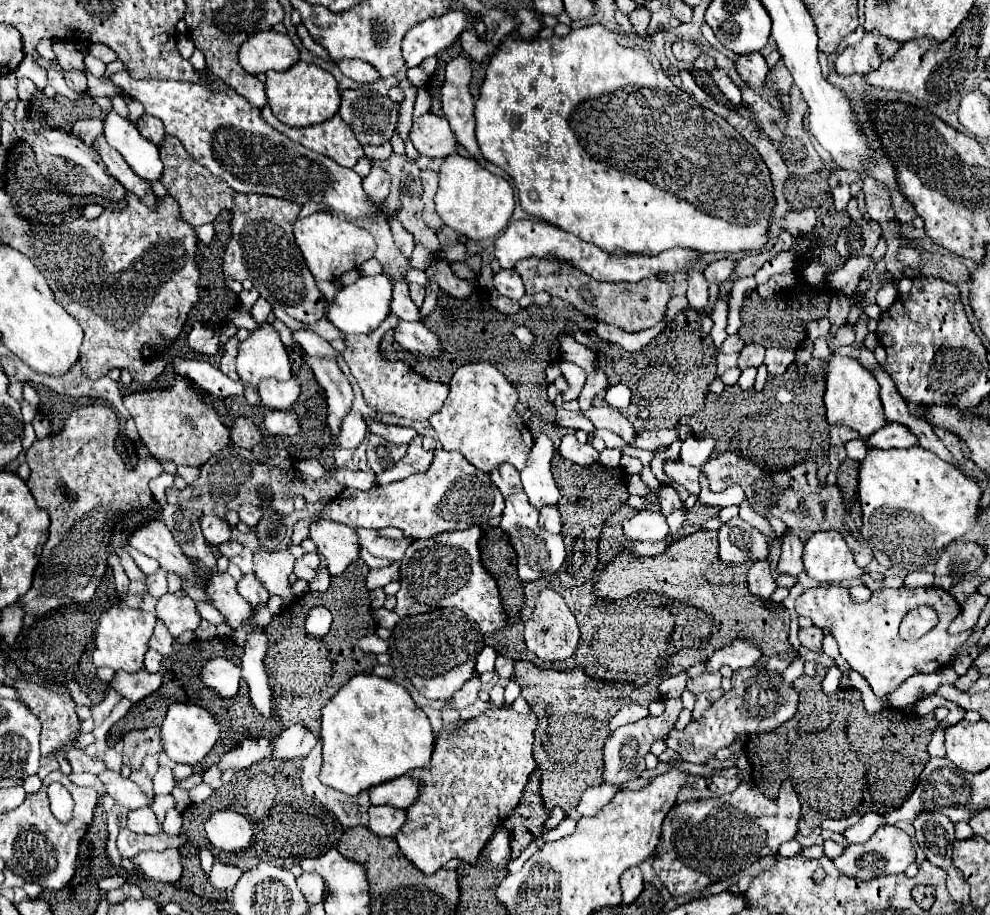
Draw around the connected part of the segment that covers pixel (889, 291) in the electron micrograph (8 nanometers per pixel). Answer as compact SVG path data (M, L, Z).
M888 281L888 283L882 283L882 287L880 287L878 295L876 295L876 303L880 305L880 309L882 309L882 311L886 311L886 309L894 303L894 299L896 299L896 297L898 297L896 281Z

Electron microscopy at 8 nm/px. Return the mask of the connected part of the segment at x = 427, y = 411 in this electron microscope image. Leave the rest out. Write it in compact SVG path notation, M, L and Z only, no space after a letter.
M390 315L376 331L368 333L368 335L344 335L346 351L342 353L342 357L348 363L350 373L358 381L368 407L376 409L378 413L392 413L396 417L404 417L410 421L426 421L432 413L436 413L442 407L442 403L448 395L448 385L432 383L432 381L420 377L404 361L376 361L376 357L378 357L376 353L380 351L378 343L380 343L382 335L390 329L396 329L398 323L400 323L400 317Z

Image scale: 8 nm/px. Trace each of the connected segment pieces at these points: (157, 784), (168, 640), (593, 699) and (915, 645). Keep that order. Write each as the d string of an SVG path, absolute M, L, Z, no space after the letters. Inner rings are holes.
M160 767L152 781L154 781L154 793L156 795L168 795L174 789L174 785L176 785L174 773L168 767Z
M156 623L154 635L150 637L150 649L154 649L160 655L168 657L172 653L172 643L174 643L174 639L168 635L168 631L164 631L164 625L162 623Z
M522 621L512 623L512 625L506 625L506 627L498 629L498 631L494 631L492 635L486 635L486 643L492 645L500 655L508 655L508 657L514 659L514 679L518 679L520 685L522 685L522 693L520 693L520 695L530 703L530 709L536 711L536 715L538 715L538 727L536 727L536 731L534 731L534 759L536 759L536 763L538 763L538 767L540 767L540 773L542 773L542 775L540 775L540 795L564 795L564 811L568 813L568 809L578 807L580 795L584 793L586 787L590 787L590 785L600 785L600 783L602 783L602 771L604 771L602 747L604 747L606 739L612 735L612 731L608 731L608 721L610 721L610 719L616 715L616 711L618 711L620 707L624 707L624 705L630 705L630 703L642 703L642 705L648 705L648 703L656 701L656 699L660 697L660 693L658 693L658 683L642 683L642 685L632 685L632 687L628 687L628 683L590 681L588 675L584 675L584 671L578 671L576 667L568 667L568 671L556 671L556 667L544 667L544 661L540 661L540 659L538 659L536 655L532 655L532 653L526 653L524 635L522 635Z
M822 585L816 589L806 589L796 599L796 613L802 617L810 617L812 625L830 631L830 635L838 641L842 659L846 659L854 671L858 671L870 681L878 697L890 695L908 677L916 673L932 673L944 669L954 649L958 649L972 635L972 631L964 631L954 637L946 633L948 625L960 613L960 605L954 601L954 597L948 591L936 587L920 587L920 589L884 587L874 591L866 603L856 605L850 601L848 589L838 585L830 585L830 587ZM920 605L932 605L940 617L940 623L930 633L926 633L916 641L900 639L898 625L902 621L902 615L906 615L906 611L916 609Z

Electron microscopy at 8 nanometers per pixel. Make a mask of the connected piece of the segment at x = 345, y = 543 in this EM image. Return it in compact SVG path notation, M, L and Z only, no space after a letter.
M316 521L310 527L310 539L328 561L328 571L332 575L342 575L348 565L358 559L358 535L350 527L332 521Z

